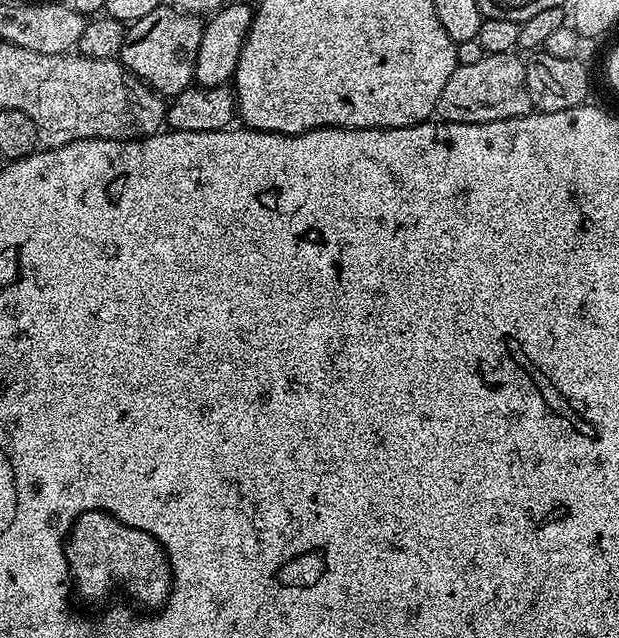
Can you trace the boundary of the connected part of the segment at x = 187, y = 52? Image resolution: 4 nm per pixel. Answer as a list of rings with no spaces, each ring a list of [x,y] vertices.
[[[161,6],[146,14],[146,18],[131,21],[127,28],[128,33],[124,40],[122,36],[118,48],[118,59],[129,72],[139,76],[164,98],[177,96],[183,88],[193,83],[198,46],[204,33],[204,24],[199,15],[181,12],[171,6]]]

